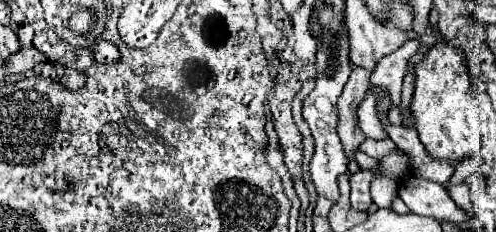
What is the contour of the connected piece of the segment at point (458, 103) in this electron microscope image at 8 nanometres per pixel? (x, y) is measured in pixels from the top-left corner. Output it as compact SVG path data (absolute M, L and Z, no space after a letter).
M437 42L425 54L423 62L415 66L415 76L415 94L409 108L427 154L437 160L447 160L453 166L463 158L471 158L479 148L479 134L469 128L465 116L465 98L471 80L467 74L463 50L455 48L451 42Z

